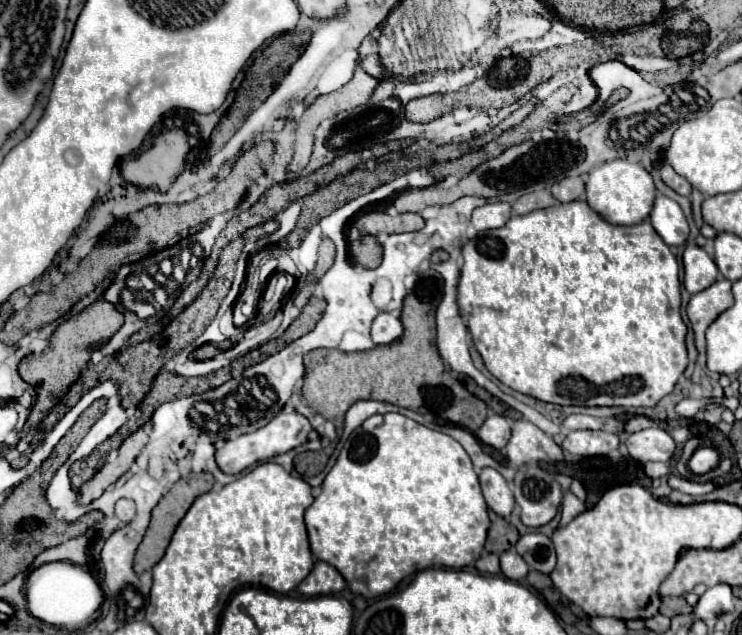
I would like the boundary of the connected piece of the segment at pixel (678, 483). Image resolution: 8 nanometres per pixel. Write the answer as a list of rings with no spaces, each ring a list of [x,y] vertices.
[[[671,473],[667,477],[667,485],[675,491],[681,491],[681,493],[689,493],[689,495],[705,495],[709,491],[715,489],[713,483],[695,483],[695,481],[687,481],[675,473]]]

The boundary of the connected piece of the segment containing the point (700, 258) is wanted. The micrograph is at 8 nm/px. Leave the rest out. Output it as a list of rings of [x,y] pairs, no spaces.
[[[687,245],[683,251],[683,267],[685,267],[685,289],[689,293],[699,293],[717,281],[717,265],[713,259],[699,247]]]

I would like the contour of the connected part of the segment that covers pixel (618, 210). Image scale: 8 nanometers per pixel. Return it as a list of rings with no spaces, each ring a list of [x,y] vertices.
[[[615,159],[597,165],[589,175],[585,183],[587,203],[593,211],[597,211],[607,223],[613,225],[635,225],[649,217],[649,211],[653,207],[655,199],[655,185],[651,175],[645,171],[639,163],[629,163],[627,159]]]

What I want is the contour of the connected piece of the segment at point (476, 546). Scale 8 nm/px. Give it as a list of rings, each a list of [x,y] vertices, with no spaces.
[[[385,413],[385,415],[373,415],[373,417],[365,419],[349,435],[349,439],[345,441],[335,465],[331,467],[331,471],[327,473],[327,477],[321,485],[321,493],[315,497],[315,501],[305,511],[305,525],[307,525],[307,533],[309,533],[311,553],[315,559],[333,565],[343,575],[343,579],[347,581],[347,587],[353,593],[359,593],[363,597],[379,597],[379,595],[387,595],[389,591],[393,591],[407,575],[423,571],[425,567],[463,569],[463,567],[475,563],[477,557],[481,555],[483,545],[485,545],[485,531],[489,529],[489,517],[487,517],[487,505],[485,505],[485,499],[481,495],[477,473],[475,473],[473,463],[471,463],[469,455],[465,453],[465,449],[453,437],[449,437],[445,433],[423,427],[405,415]]]

